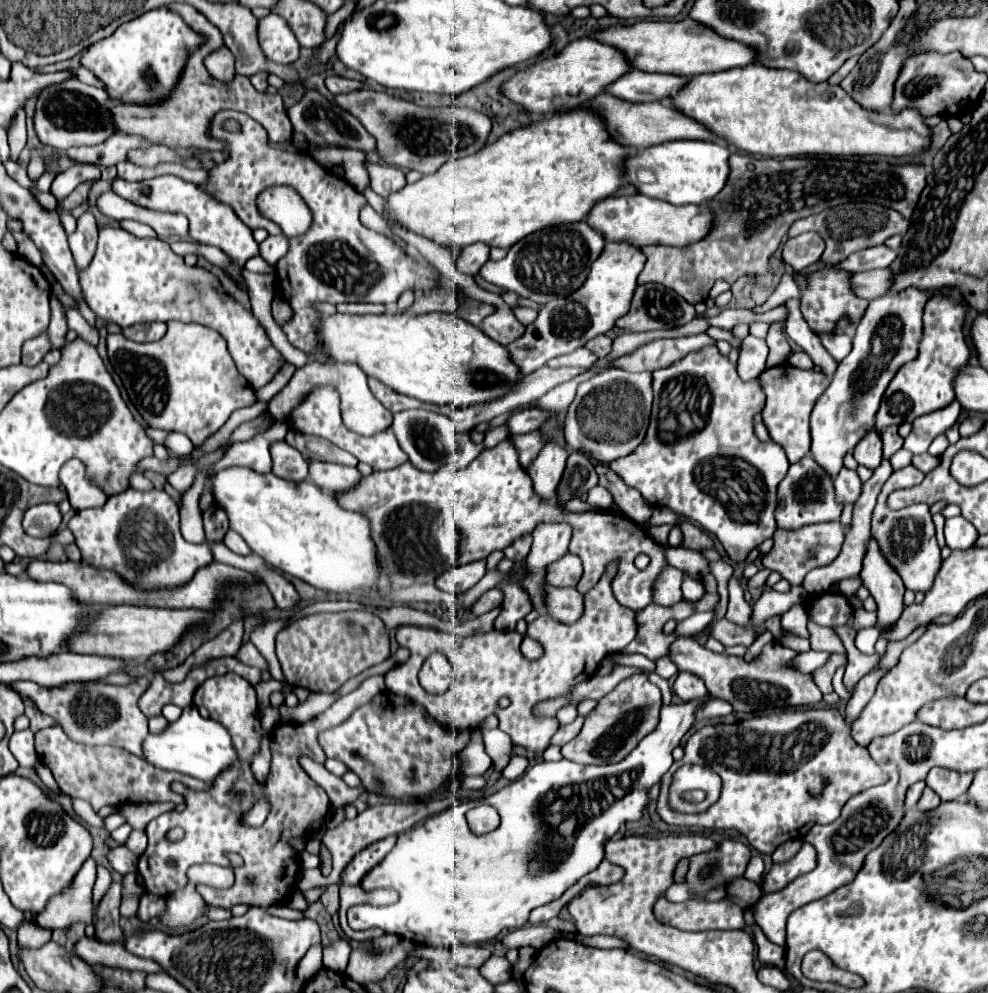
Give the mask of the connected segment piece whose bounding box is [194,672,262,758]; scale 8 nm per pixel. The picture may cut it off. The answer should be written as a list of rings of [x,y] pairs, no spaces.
[[[228,672],[224,676],[208,678],[194,692],[194,706],[206,706],[210,712],[210,718],[222,722],[222,726],[228,728],[228,732],[234,740],[234,748],[238,748],[238,752],[242,752],[242,756],[250,758],[260,748],[262,728],[260,728],[258,716],[254,716],[256,714],[256,692],[254,692],[254,686],[250,682],[246,682],[242,676]]]

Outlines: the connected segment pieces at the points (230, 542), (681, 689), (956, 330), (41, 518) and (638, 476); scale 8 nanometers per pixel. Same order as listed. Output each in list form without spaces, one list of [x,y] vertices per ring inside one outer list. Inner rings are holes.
[[[228,530],[224,536],[224,544],[232,551],[240,556],[248,556],[252,554],[250,546],[242,540],[242,536],[238,536],[234,530]]]
[[[680,672],[678,678],[674,680],[674,686],[672,686],[674,694],[682,700],[682,702],[692,702],[692,700],[702,700],[708,696],[708,690],[706,686],[702,684],[702,680],[694,674],[688,674],[688,672]]]
[[[944,286],[936,290],[926,302],[918,356],[906,362],[896,372],[876,412],[876,432],[884,442],[886,460],[890,460],[890,456],[904,446],[904,438],[898,434],[898,426],[902,422],[916,420],[918,416],[940,410],[954,400],[954,376],[958,372],[958,366],[968,366],[970,360],[970,346],[964,336],[966,316],[968,316],[968,302],[964,300],[958,288]]]
[[[36,504],[26,510],[22,528],[32,538],[48,538],[60,526],[60,512],[56,504]]]
[[[704,346],[654,372],[654,406],[648,434],[632,454],[610,462],[610,468],[652,506],[668,506],[712,532],[722,542],[732,562],[746,562],[748,554],[774,534],[778,484],[790,466],[782,446],[776,442],[762,442],[754,434],[754,416],[762,412],[764,404],[766,394],[760,376],[744,382],[728,356],[720,354],[716,346]]]

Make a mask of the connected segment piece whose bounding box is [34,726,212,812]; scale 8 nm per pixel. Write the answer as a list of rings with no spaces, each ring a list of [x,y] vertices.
[[[60,726],[36,732],[36,754],[52,770],[58,788],[70,798],[82,798],[92,804],[98,812],[106,804],[128,804],[128,802],[176,802],[182,804],[184,796],[172,792],[172,782],[182,782],[186,788],[196,792],[208,792],[212,784],[182,776],[180,772],[166,772],[152,768],[138,756],[116,746],[88,746],[74,742],[66,736]]]

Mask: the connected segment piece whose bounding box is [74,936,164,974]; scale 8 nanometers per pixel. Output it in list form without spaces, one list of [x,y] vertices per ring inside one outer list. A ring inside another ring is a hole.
[[[82,938],[74,952],[88,962],[90,966],[102,964],[110,968],[120,968],[120,970],[130,970],[130,972],[144,972],[144,974],[154,974],[154,972],[164,972],[164,968],[148,958],[140,958],[132,952],[126,950],[122,944],[106,944],[96,938]]]

